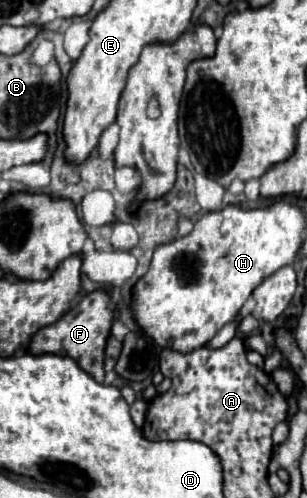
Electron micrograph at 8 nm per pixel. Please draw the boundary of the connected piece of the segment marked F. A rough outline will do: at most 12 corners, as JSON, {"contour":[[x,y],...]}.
{"contour":[[85,294],[27,352],[73,356],[93,380],[105,376],[113,322],[109,294]]}

